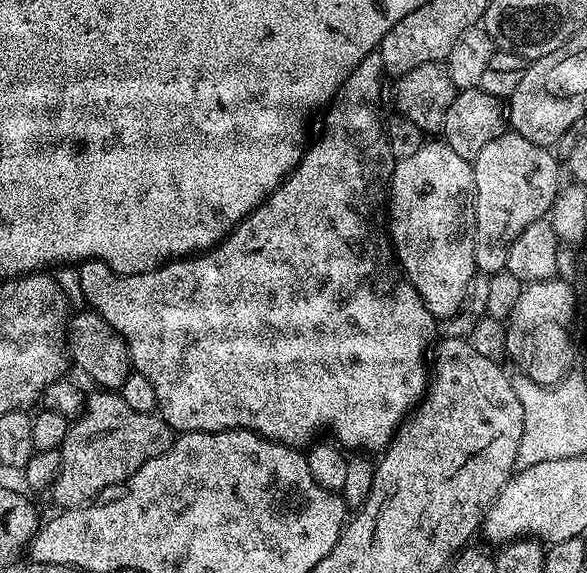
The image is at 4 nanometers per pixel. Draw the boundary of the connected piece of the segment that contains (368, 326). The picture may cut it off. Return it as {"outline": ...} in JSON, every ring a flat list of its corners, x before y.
{"outline":[[380,52,366,55,366,59,362,59,362,63,354,67,346,83,342,83,340,90,333,95,323,110,324,130,321,131,320,138,305,148,302,160,281,181,275,191,253,213,242,218,233,227,232,232,211,249,165,261,154,271,138,275,115,273,104,261,79,262,85,302,95,312,100,313,102,319,106,319,106,323,110,323,110,327,114,327,116,334,124,340,133,370,150,379,154,386,154,395,158,395,156,407,159,416,163,417,164,422,177,434,249,429,283,445,304,447,317,436,315,433,319,429,328,428,332,429,331,436,345,450,380,451,392,440,392,436,400,427,400,422,416,408,420,398,424,396,424,390,430,380,426,358,433,344,432,333,434,337,438,329,438,321,428,310,418,291,404,276,404,270,400,268,400,262,396,259,390,225,386,220,388,187,392,183,394,158,390,151,385,122,383,120,380,122,380,96,383,93,385,96,386,93,384,80,386,74]]}

